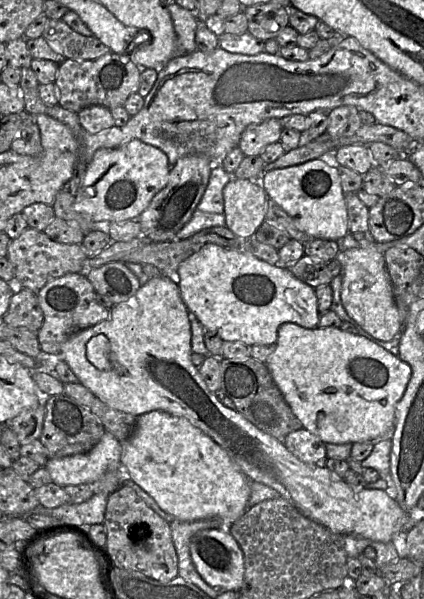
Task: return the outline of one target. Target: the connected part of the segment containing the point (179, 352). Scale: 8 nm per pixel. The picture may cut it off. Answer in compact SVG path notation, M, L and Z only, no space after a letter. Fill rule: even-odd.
M166 276L150 278L127 301L113 305L110 317L80 331L69 338L61 349L61 358L69 365L79 382L113 409L140 416L153 410L186 418L219 446L225 449L233 462L248 477L275 489L280 497L289 501L307 518L341 535L352 534L372 541L392 542L394 535L405 528L408 514L397 501L381 489L356 489L322 465L309 464L296 458L273 436L261 431L236 410L225 407L211 392L198 368L191 362L191 327L188 309L178 285ZM97 335L105 335L110 342L112 368L107 371L96 368L86 356L88 341Z

